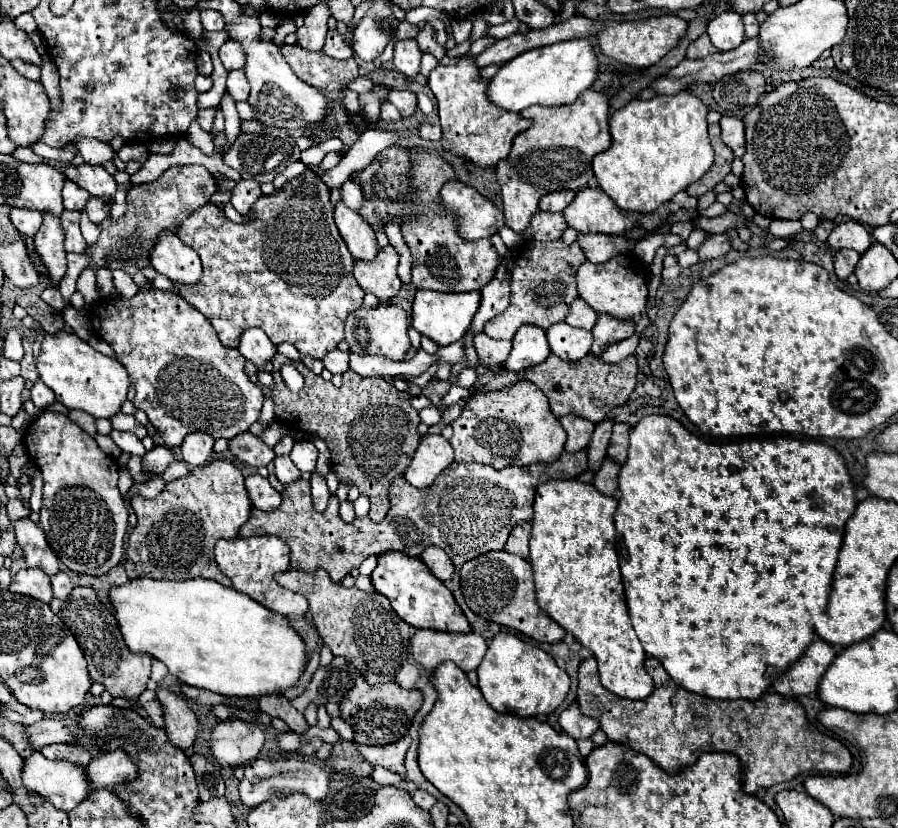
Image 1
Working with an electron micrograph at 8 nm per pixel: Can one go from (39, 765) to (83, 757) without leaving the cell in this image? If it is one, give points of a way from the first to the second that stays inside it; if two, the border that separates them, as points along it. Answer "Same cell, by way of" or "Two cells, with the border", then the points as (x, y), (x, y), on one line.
Two cells, with the border (41, 751), (41, 754), (43, 754), (43, 756), (45, 756), (45, 758), (48, 758), (49, 760), (65, 759), (85, 767)

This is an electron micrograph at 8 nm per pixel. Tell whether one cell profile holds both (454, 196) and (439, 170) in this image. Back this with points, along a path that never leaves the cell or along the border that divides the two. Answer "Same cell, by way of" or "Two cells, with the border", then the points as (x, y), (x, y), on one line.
Two cells, with the border (458, 179), (446, 181), (441, 188), (441, 196), (443, 202), (457, 213), (459, 234), (468, 241), (491, 239)

